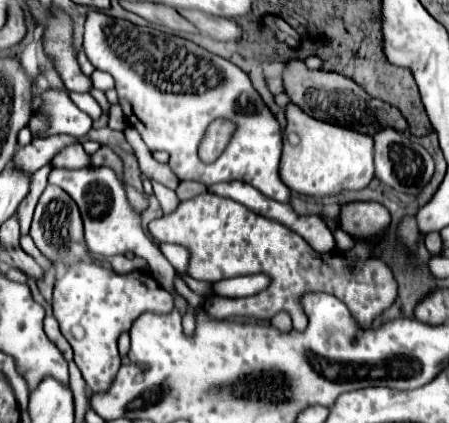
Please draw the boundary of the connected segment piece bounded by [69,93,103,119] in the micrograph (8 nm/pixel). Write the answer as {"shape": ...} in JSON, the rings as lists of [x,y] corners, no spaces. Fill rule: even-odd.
{"shape":[[[69,93],[71,95],[71,101],[81,109],[81,111],[85,111],[91,119],[99,119],[101,117],[101,107],[99,107],[99,103],[89,95],[89,93]]]}

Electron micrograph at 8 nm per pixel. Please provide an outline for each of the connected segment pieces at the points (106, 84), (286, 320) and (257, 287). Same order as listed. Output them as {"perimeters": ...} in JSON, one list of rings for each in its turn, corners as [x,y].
{"perimeters":[[[[93,71],[91,83],[93,83],[93,87],[97,87],[101,91],[107,91],[107,89],[113,89],[115,87],[113,77],[109,73],[103,73],[103,71]]],[[[277,313],[273,319],[271,319],[271,325],[277,327],[279,331],[283,333],[289,333],[291,331],[291,317],[287,313]]],[[[243,275],[243,277],[231,277],[213,283],[211,293],[219,297],[249,297],[259,293],[267,285],[269,279],[265,275]]]]}

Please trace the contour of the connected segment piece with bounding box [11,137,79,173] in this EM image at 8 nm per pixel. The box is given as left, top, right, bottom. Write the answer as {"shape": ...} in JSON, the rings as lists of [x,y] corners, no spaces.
{"shape":[[[49,137],[49,139],[33,139],[29,145],[19,147],[13,163],[15,171],[27,171],[27,173],[35,173],[37,169],[41,169],[43,165],[47,165],[51,161],[51,157],[65,145],[69,143],[79,143],[75,137]]]}

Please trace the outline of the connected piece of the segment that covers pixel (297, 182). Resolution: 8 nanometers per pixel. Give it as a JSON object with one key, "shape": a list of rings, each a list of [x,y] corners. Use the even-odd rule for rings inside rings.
{"shape":[[[293,103],[285,107],[285,117],[287,127],[283,135],[279,175],[289,189],[303,195],[335,195],[339,191],[367,187],[373,179],[373,137],[313,119]],[[291,131],[299,135],[299,145],[287,141],[287,133]]]}

